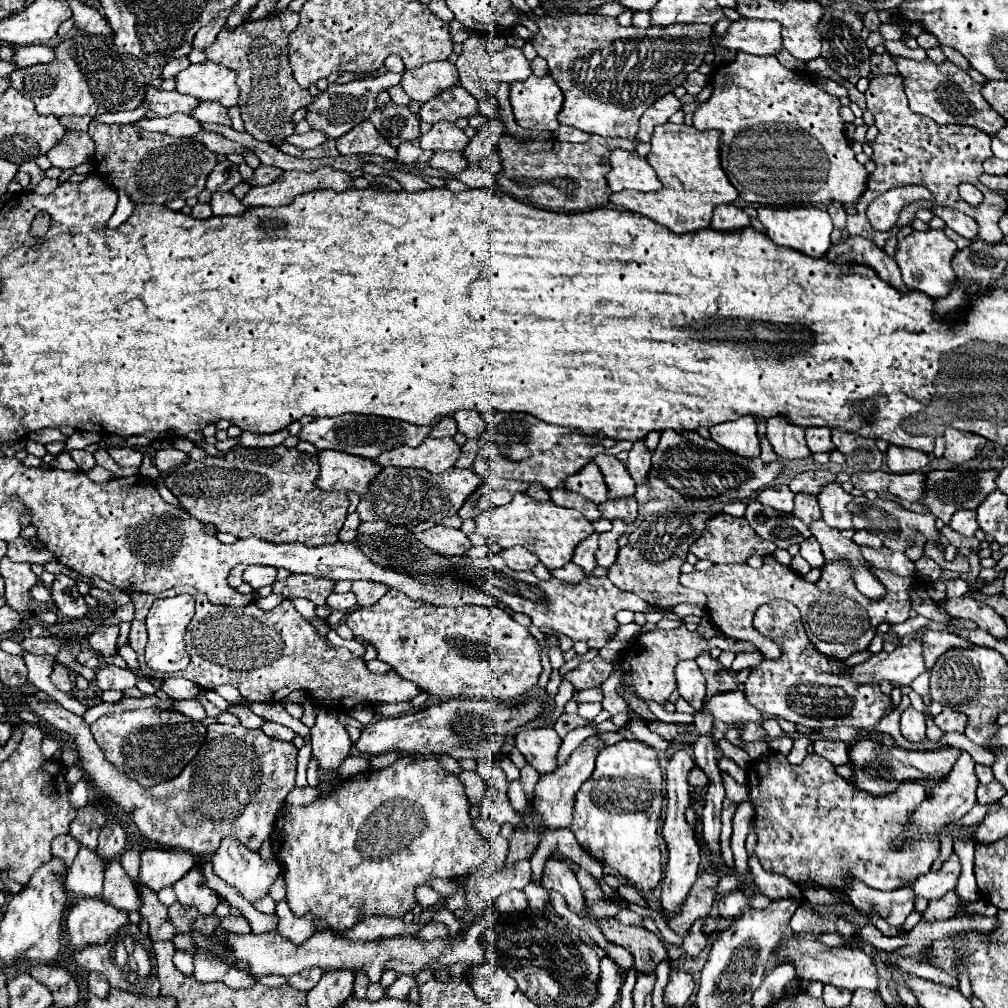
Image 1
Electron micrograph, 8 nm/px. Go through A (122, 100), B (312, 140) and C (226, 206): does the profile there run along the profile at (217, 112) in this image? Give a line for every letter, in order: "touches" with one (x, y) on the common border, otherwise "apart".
A: apart
B: apart
C: apart

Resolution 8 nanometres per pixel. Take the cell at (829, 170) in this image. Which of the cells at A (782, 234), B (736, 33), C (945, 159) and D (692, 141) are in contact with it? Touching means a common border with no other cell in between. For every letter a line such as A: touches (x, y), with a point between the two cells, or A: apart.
A: touches (766, 205)
B: touches (755, 54)
C: touches (865, 187)
D: touches (719, 155)

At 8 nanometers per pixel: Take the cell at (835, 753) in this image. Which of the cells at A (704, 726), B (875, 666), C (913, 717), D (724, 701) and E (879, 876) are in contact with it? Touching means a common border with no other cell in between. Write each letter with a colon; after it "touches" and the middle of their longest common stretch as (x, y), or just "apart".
A: apart
B: apart
C: apart
D: apart
E: touches (825, 758)

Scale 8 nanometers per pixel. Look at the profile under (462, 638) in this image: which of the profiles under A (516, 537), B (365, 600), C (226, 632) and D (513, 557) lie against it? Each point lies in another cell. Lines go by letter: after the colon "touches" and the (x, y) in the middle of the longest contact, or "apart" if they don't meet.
A: apart
B: touches (377, 601)
C: touches (407, 679)
D: apart

